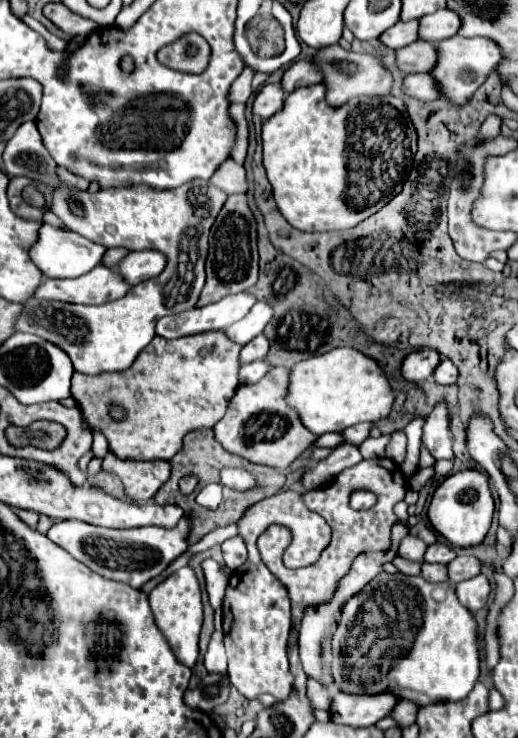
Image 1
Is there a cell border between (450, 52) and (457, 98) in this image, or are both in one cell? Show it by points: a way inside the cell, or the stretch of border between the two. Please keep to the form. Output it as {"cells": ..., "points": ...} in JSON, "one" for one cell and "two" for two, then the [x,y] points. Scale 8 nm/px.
{"cells":"one","points":[[450,75]]}

